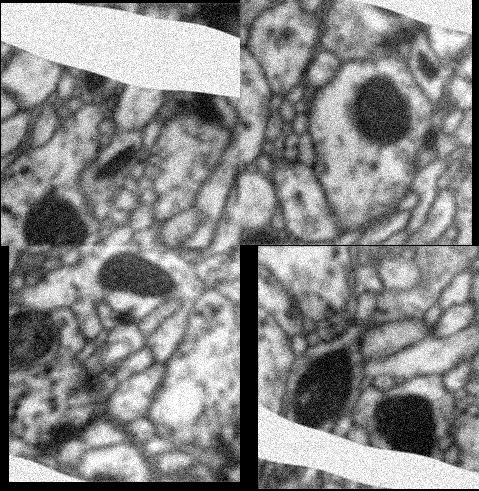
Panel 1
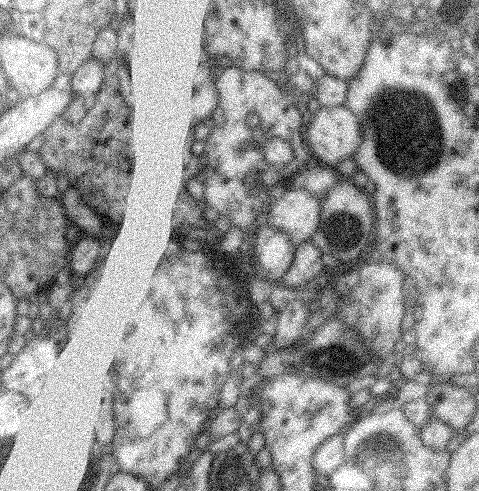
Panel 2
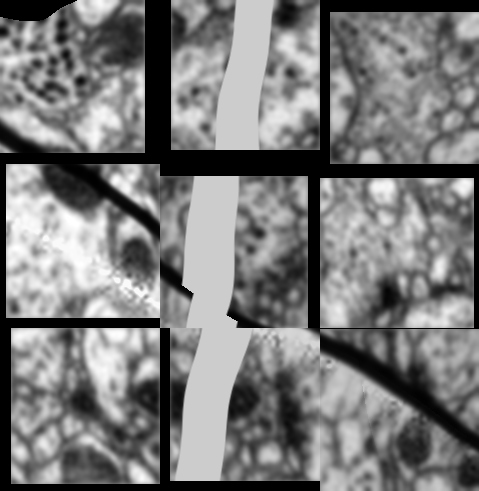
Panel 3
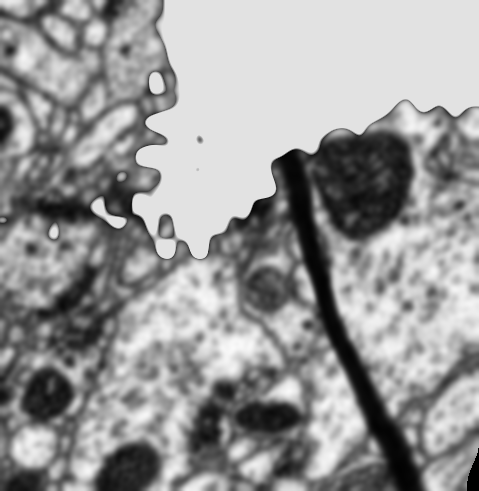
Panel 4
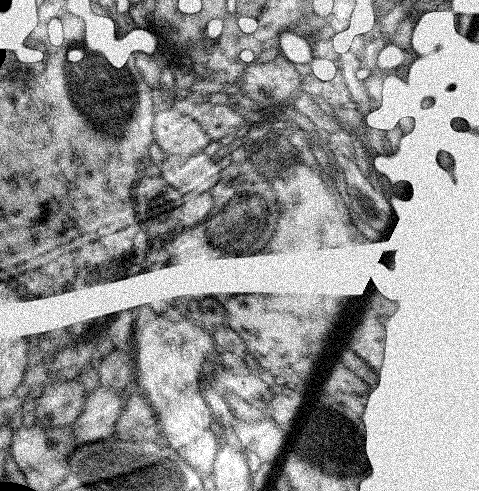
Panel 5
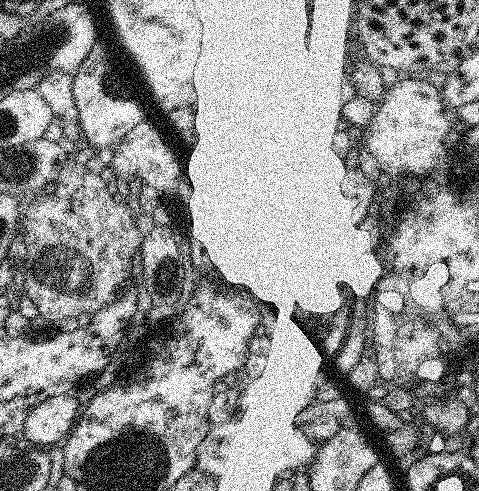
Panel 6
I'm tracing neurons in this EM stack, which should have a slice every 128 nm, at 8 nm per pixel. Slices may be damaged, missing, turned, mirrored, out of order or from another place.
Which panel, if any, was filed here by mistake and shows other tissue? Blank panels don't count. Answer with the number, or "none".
none

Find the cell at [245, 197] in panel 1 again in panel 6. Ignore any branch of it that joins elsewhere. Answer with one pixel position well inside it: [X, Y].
[48, 422]

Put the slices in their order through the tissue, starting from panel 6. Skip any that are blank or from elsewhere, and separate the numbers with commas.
6, 5, 4, 3, 2, 1

